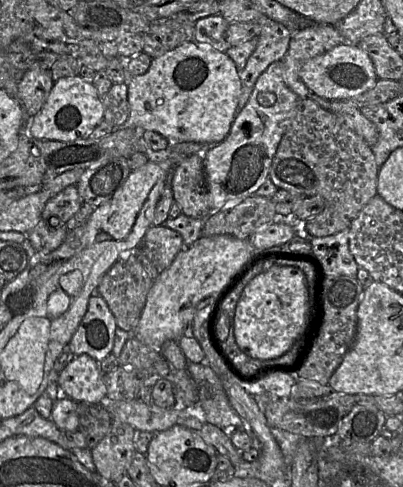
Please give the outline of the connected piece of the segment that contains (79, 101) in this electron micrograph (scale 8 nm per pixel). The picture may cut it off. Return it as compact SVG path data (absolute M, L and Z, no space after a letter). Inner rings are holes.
M66 76L56 81L41 110L30 120L28 134L37 140L73 142L87 139L94 128L103 120L102 97L92 82L80 76Z

